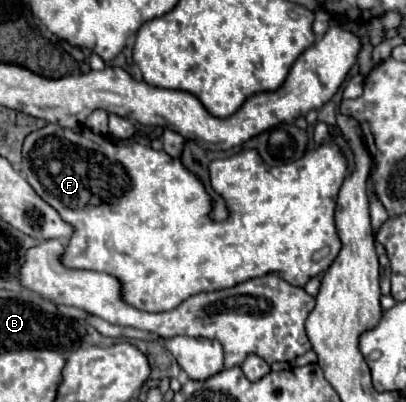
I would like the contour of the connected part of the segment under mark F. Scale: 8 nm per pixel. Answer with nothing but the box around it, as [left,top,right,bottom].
[22,124,346,312]

